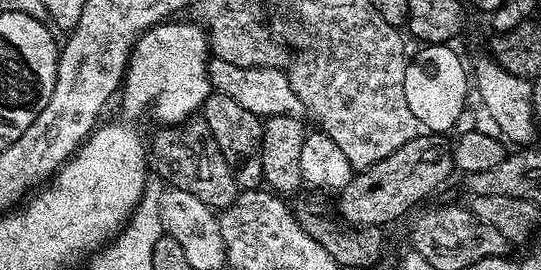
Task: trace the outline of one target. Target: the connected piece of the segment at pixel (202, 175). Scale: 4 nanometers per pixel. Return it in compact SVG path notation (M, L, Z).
M189 118L179 126L164 126L150 140L150 152L154 157L154 168L168 176L167 183L173 188L181 188L194 198L202 198L206 206L213 210L223 210L236 201L238 185L232 167L226 162L210 126L202 118Z

